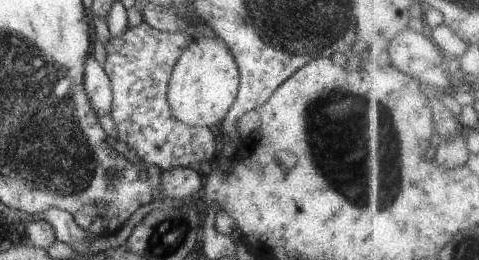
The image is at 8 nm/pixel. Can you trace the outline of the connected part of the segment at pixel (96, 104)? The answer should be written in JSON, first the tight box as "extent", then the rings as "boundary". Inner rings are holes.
{"extent":[84,56,112,116],"boundary":[[[86,56],[84,62],[84,89],[92,110],[99,116],[109,116],[112,112],[112,90],[110,78],[94,56]]]}

